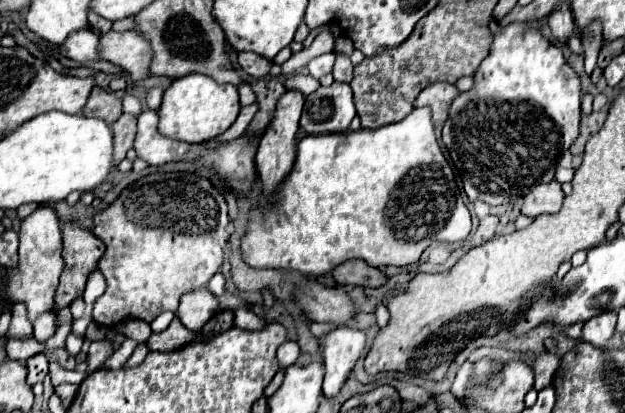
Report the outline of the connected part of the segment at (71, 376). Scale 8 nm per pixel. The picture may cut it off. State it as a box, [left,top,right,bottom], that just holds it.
[49,360,87,387]

